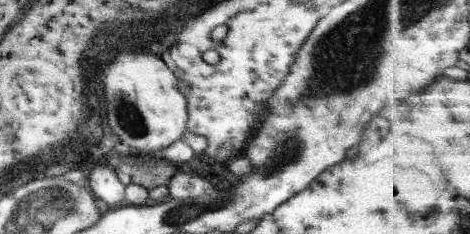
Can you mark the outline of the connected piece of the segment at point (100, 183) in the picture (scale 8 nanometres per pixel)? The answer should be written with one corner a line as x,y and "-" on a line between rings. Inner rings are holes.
95,166
91,174
85,177
84,184
95,198
107,205
107,208
113,208
123,201
124,186
117,179
115,170
109,166

